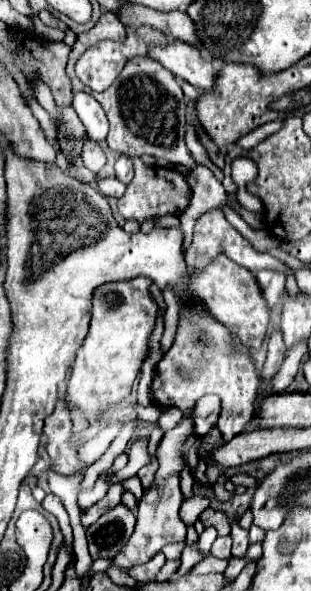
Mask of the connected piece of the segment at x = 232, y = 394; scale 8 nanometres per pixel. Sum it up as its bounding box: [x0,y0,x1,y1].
[152,306,262,440]

